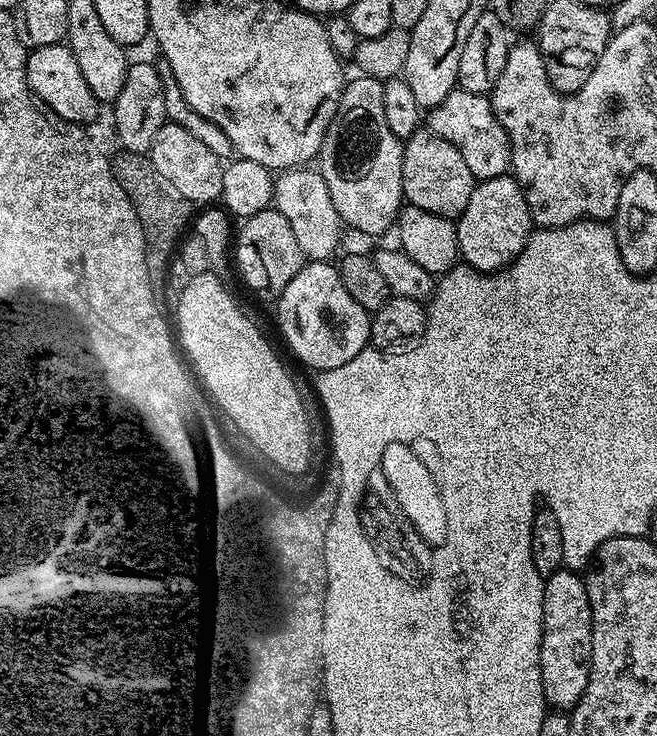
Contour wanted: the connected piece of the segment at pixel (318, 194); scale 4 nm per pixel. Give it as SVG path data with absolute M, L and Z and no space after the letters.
M287 169L279 173L273 183L273 205L290 223L305 259L326 262L332 258L331 255L340 242L344 223L334 209L325 180L321 178L319 171L310 169Z

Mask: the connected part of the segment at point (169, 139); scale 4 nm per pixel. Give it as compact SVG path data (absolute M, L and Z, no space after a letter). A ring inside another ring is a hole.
M165 122L158 134L154 134L150 159L154 170L165 184L183 200L191 200L196 206L208 206L220 200L224 164L218 158L218 154L213 154L205 144L198 142L198 138L190 134L190 130L182 130L182 126Z

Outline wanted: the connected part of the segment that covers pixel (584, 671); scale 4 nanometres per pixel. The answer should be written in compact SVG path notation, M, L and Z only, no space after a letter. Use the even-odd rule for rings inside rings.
M561 570L544 581L544 629L540 669L544 703L552 710L571 710L586 690L592 661L592 607L584 576L576 570Z

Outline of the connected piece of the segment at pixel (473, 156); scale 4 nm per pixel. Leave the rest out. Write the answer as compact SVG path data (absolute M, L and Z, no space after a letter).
M457 87L427 113L426 128L438 134L438 138L446 138L450 146L458 146L462 158L466 158L466 166L470 166L470 174L474 174L477 181L503 176L509 171L512 151L508 135L502 130L487 95L479 96Z

